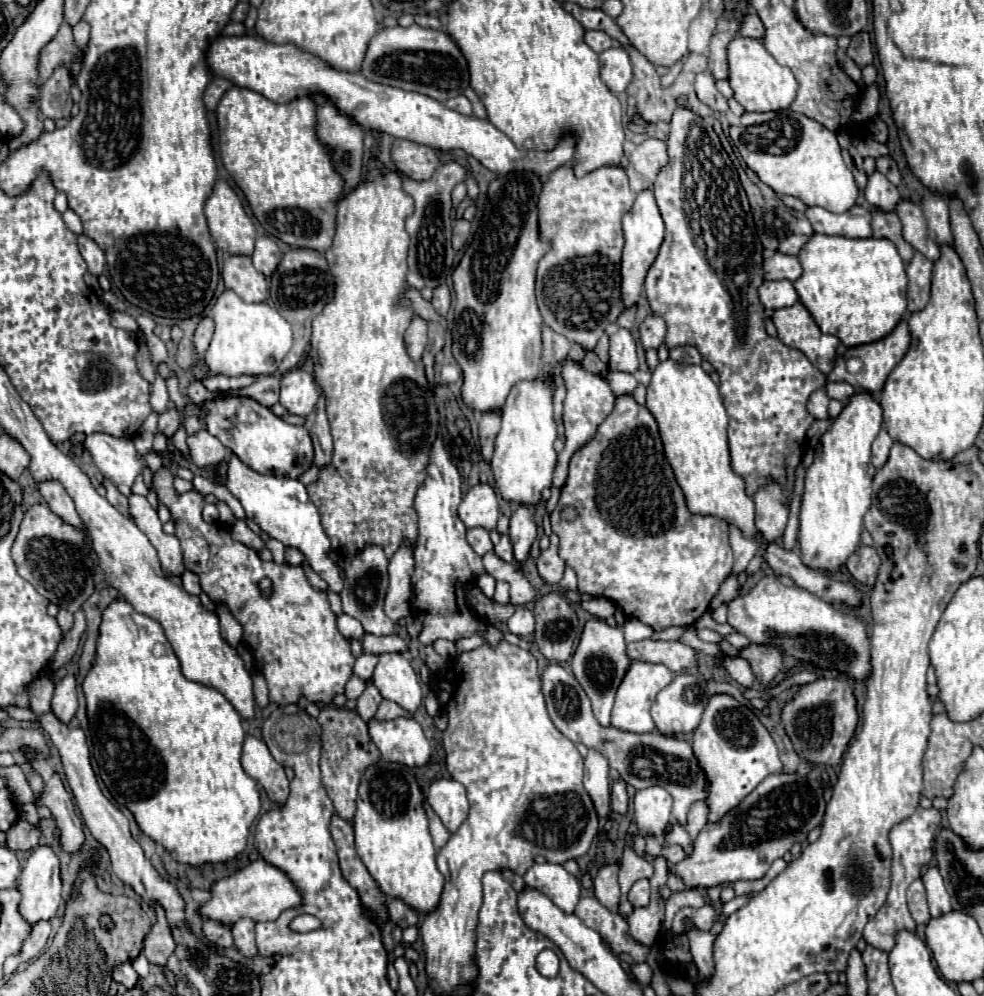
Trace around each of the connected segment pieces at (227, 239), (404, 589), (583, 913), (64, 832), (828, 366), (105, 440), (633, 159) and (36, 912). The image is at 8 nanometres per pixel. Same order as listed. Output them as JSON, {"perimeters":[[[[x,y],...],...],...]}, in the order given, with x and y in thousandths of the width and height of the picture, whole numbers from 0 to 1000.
{"perimeters":[[[[221,181],[216,195],[208,205],[208,217],[223,251],[231,255],[257,255],[261,231],[250,215],[247,203],[231,183]]],[[[408,548],[395,564],[395,590],[391,598],[391,616],[403,624],[418,616],[418,576],[422,570],[420,554]]],[[[599,900],[588,904],[584,918],[592,924],[595,930],[599,930],[611,938],[611,942],[615,942],[621,948],[623,956],[627,956],[627,958],[637,956],[645,968],[655,966],[662,952],[647,948],[637,938],[637,926],[631,918],[623,918],[621,914],[611,910],[611,906],[607,902],[599,902]]],[[[54,777],[46,785],[46,793],[36,801],[38,807],[48,809],[58,823],[58,829],[62,833],[62,845],[68,855],[78,855],[84,849],[84,831],[82,823],[76,817],[72,797],[66,793],[64,783],[60,777]]],[[[814,303],[788,311],[786,325],[798,347],[814,351],[836,376],[842,376],[847,371],[853,339],[836,335]]],[[[97,434],[86,440],[84,448],[92,456],[105,480],[117,484],[117,490],[123,496],[131,498],[139,476],[143,476],[147,470],[135,444],[131,440],[117,440]]],[[[658,139],[637,157],[637,177],[643,193],[662,189],[672,167],[678,165],[678,145],[670,139]]],[[[38,849],[32,853],[32,859],[21,876],[21,886],[17,890],[23,898],[19,914],[27,926],[36,928],[40,924],[52,924],[58,918],[62,906],[62,882],[60,882],[60,859],[54,853],[54,849]]]]}

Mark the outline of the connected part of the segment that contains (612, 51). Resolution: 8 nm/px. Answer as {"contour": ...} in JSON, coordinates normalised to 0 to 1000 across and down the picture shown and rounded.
{"contour":[[[623,46],[609,54],[611,60],[611,80],[613,84],[623,92],[635,92],[639,86],[643,72],[641,72],[641,60],[639,54],[631,46]]]}

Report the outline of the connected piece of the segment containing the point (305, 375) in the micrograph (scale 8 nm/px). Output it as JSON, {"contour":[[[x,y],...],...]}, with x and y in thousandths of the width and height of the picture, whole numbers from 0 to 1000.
{"contour":[[[296,371],[286,380],[284,406],[302,418],[312,418],[324,400],[324,390],[318,378],[310,371]]]}

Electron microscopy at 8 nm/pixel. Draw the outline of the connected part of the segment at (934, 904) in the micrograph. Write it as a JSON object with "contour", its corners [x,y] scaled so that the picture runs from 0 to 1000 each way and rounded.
{"contour":[[[944,869],[936,884],[938,884],[940,894],[942,894],[942,906],[944,906],[946,920],[950,922],[950,920],[964,916],[966,914],[966,902],[960,894],[960,888],[958,888],[958,882],[956,882],[952,869]]]}

